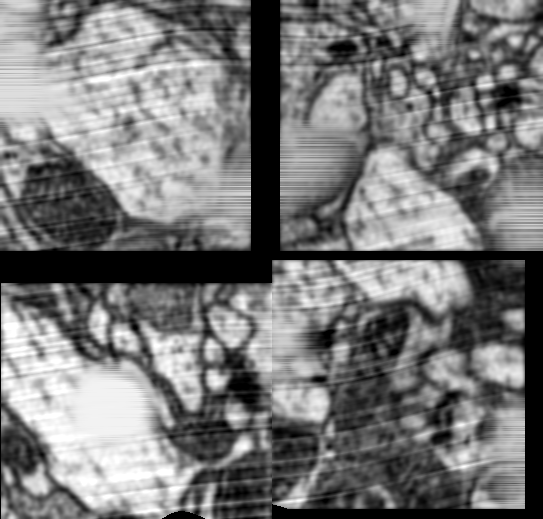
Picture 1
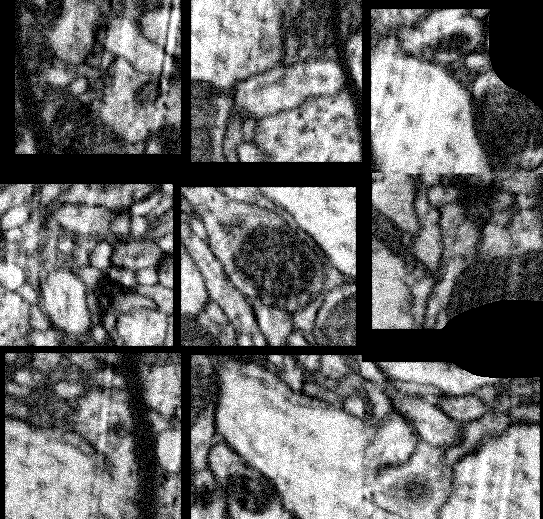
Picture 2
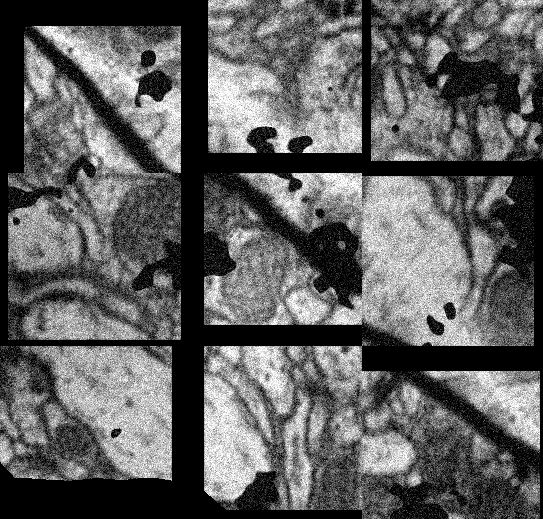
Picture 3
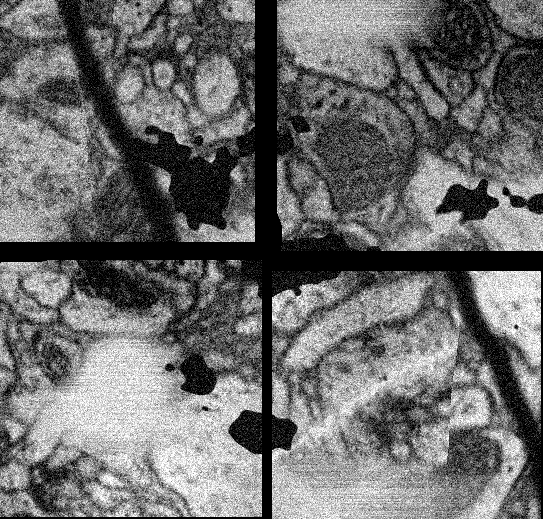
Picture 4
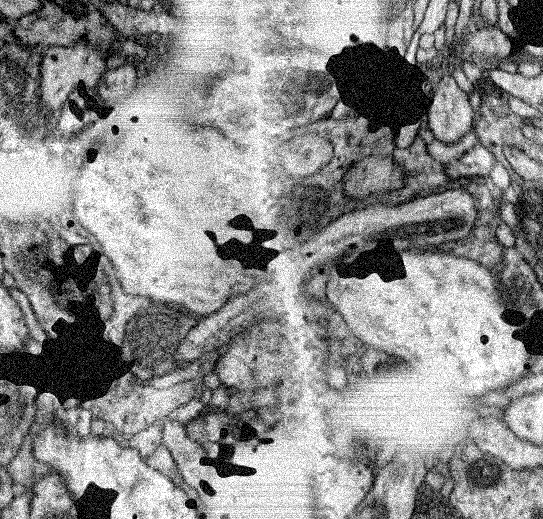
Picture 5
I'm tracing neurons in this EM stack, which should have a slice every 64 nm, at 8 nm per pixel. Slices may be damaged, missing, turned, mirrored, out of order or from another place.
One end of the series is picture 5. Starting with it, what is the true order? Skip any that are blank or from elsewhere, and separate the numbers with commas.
5, 4, 2, 1, 3

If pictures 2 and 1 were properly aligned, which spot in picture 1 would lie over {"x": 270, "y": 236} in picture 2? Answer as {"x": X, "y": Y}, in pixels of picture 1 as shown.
{"x": 61, "y": 178}

